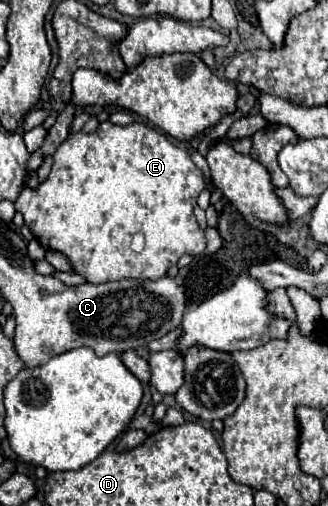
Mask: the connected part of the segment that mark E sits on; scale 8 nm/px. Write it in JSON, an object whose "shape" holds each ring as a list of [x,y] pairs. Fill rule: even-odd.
{"shape":[[[104,121],[98,125],[98,129],[94,133],[72,133],[60,147],[58,151],[54,153],[54,165],[52,165],[52,171],[50,171],[50,177],[40,183],[40,187],[36,191],[32,191],[30,187],[24,187],[20,197],[16,199],[16,211],[20,211],[24,215],[24,221],[26,225],[32,229],[32,233],[36,235],[36,239],[42,243],[42,247],[46,249],[54,249],[54,251],[60,251],[68,257],[68,261],[72,263],[74,271],[80,273],[82,277],[86,277],[88,283],[106,283],[106,281],[120,281],[120,279],[160,279],[166,275],[166,271],[176,265],[176,261],[188,253],[188,255],[200,255],[204,249],[206,249],[206,241],[204,241],[204,231],[198,227],[196,223],[196,217],[192,213],[194,205],[196,205],[196,199],[200,195],[200,191],[206,187],[206,181],[204,181],[204,175],[202,171],[192,163],[190,155],[176,147],[174,143],[170,143],[164,135],[160,135],[158,131],[154,131],[154,127],[150,125],[144,125],[144,123],[132,123],[132,125],[126,125],[126,127],[120,127],[120,125],[112,125],[110,121]],[[142,231],[146,243],[144,243],[144,249],[140,253],[136,253],[132,249],[132,237],[134,233]]]}

